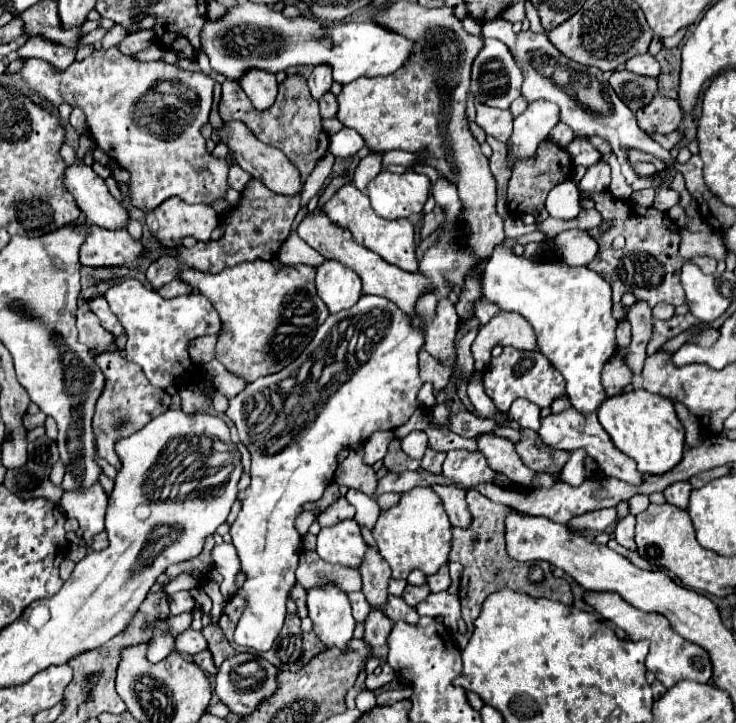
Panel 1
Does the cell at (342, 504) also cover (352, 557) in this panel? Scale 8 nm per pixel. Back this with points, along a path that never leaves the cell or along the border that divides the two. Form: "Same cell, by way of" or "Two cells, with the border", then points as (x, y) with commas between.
Two cells, with the border (322, 528), (331, 527), (332, 525), (335, 525), (336, 523), (343, 521), (344, 519), (354, 518)

